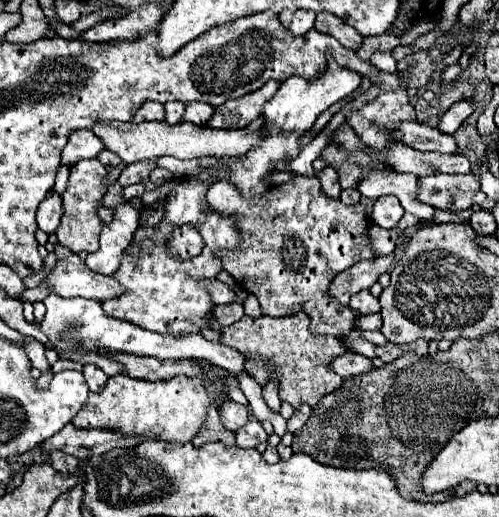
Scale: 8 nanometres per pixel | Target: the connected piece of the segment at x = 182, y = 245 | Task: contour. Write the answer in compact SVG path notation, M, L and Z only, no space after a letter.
M181 226L169 238L167 248L181 258L191 258L201 252L203 240L201 240L201 234L193 226Z

